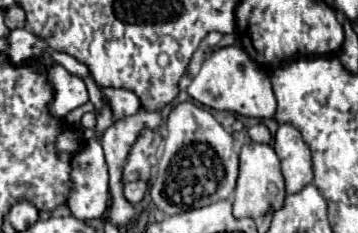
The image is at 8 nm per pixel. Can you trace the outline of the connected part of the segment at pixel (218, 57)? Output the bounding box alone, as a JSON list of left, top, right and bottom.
[189,46,277,118]

